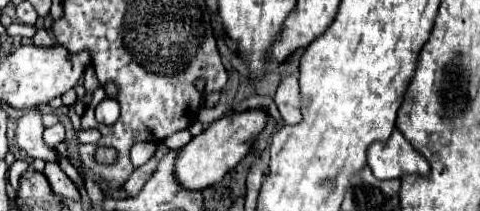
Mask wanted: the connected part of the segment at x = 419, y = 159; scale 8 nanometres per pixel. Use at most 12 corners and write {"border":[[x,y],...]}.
{"border":[[396,129],[368,149],[378,179],[428,175],[428,161]]}

